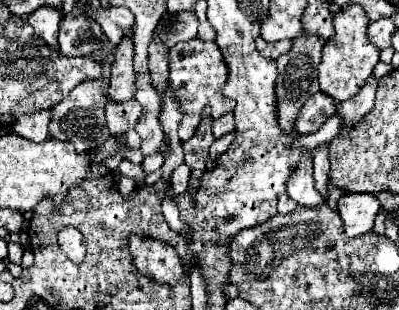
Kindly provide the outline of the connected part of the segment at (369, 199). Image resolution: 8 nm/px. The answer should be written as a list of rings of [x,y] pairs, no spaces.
[[[344,194],[338,200],[338,214],[344,220],[344,232],[352,238],[372,230],[378,210],[380,202],[372,194]]]

